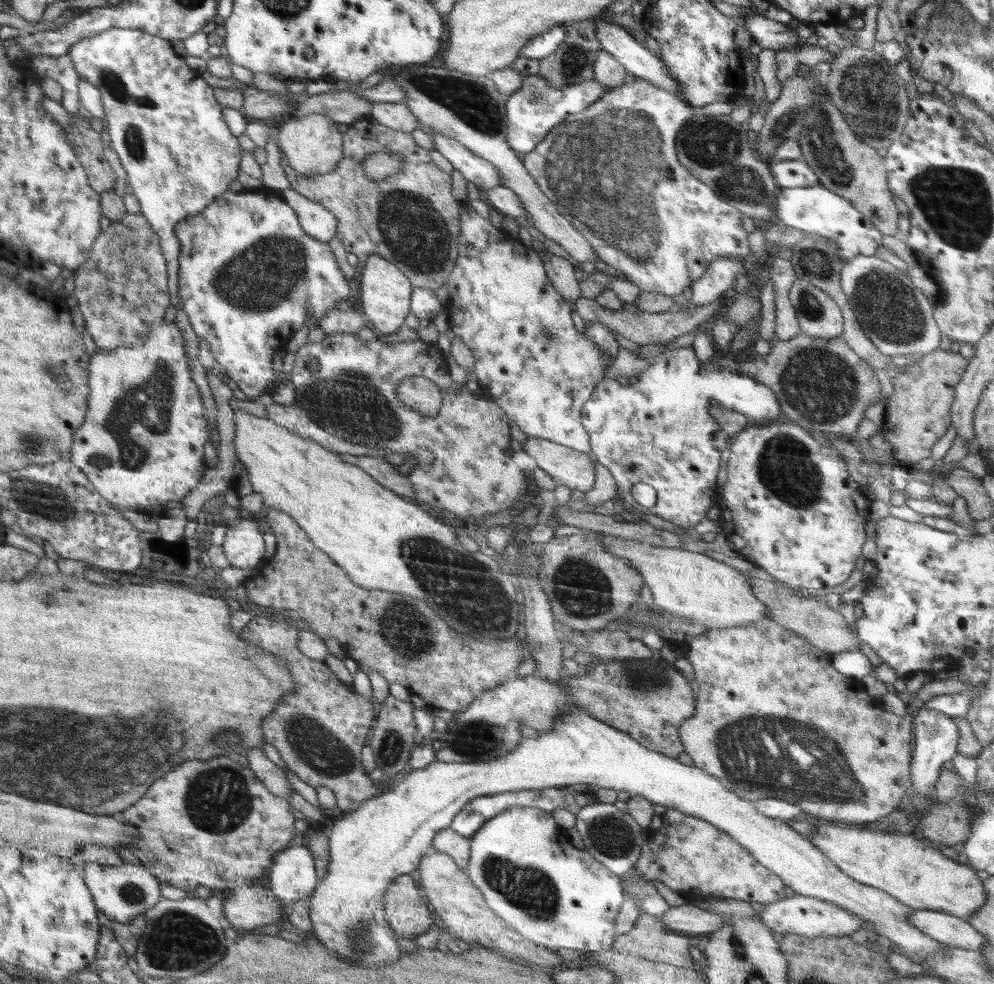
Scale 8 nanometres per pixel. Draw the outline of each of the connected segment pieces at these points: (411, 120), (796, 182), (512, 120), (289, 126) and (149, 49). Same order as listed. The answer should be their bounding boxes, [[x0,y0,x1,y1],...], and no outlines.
[[370,103,421,133],[770,159,819,188],[505,74,610,154],[278,114,343,178],[66,27,242,454]]

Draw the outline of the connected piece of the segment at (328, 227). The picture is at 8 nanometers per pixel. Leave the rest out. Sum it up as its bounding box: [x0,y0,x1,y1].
[277,189,336,242]

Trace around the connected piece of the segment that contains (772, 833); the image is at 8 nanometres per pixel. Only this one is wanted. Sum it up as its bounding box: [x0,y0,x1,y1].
[309,706,946,968]

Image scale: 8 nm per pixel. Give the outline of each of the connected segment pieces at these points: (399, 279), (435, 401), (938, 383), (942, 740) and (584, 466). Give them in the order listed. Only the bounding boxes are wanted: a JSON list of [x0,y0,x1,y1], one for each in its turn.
[[361,256,413,335],[396,376,443,416],[879,348,969,467],[911,707,959,798],[523,435,596,492]]

